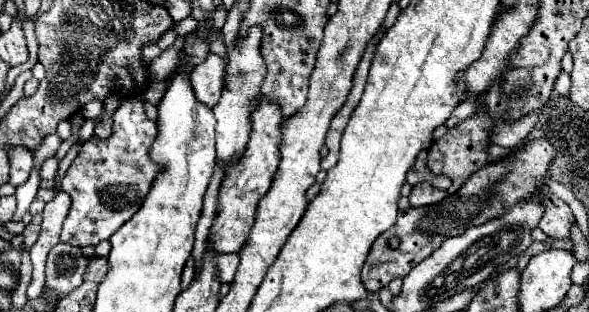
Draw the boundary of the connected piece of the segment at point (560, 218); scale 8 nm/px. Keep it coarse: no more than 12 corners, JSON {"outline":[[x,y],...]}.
{"outline":[[550,195],[544,201],[540,229],[546,235],[570,237],[572,209]]}

